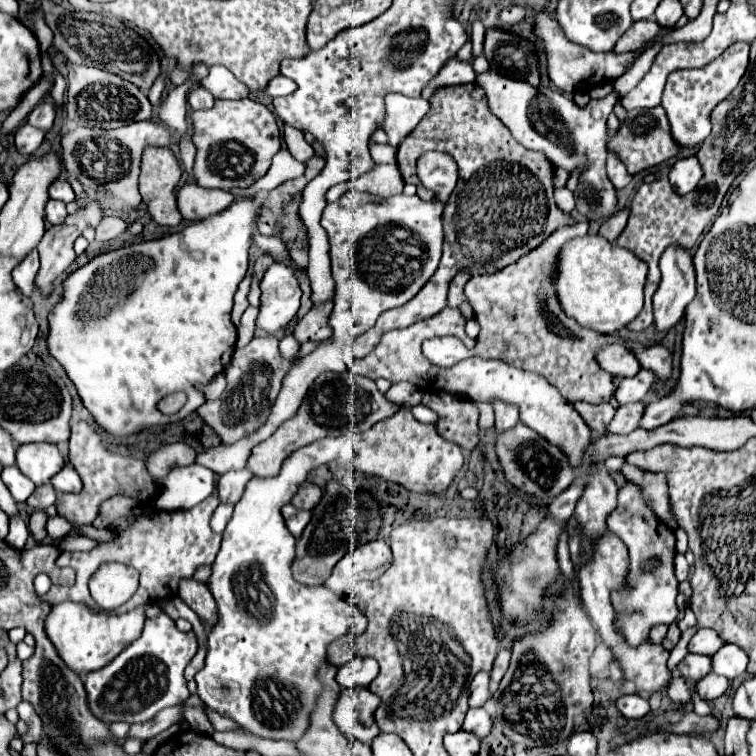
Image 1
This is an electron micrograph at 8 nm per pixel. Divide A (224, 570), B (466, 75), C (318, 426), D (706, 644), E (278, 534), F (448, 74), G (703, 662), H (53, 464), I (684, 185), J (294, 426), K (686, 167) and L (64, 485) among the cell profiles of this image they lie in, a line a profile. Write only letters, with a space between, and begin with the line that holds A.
A E
B F
C J
D
G
H
I K
L

